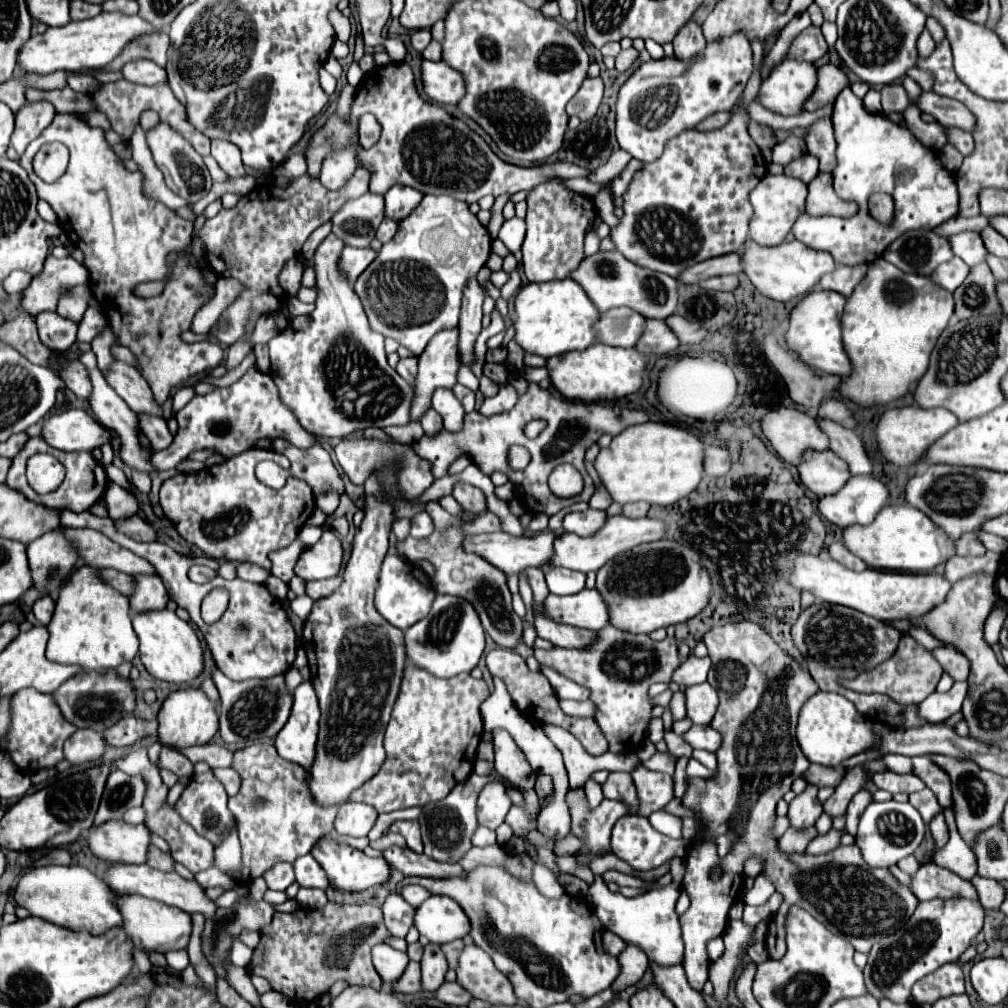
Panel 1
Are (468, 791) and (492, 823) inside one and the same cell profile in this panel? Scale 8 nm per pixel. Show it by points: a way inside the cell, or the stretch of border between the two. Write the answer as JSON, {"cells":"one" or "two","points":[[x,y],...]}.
{"cells":"two","points":[[479,826],[477,820],[477,800],[480,791],[488,783],[502,782]]}

